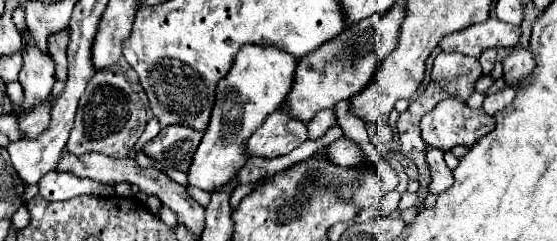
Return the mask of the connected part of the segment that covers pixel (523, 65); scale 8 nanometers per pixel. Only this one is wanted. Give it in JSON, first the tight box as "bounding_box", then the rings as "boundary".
{"bounding_box":[503,48,535,86],"boundary":[[[515,48],[503,62],[505,82],[507,86],[519,86],[535,68],[533,54],[527,48]]]}

